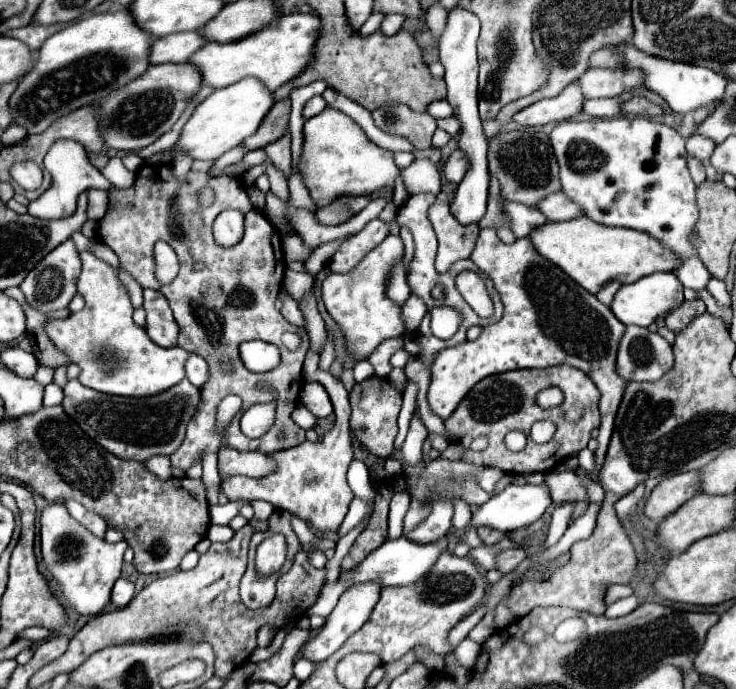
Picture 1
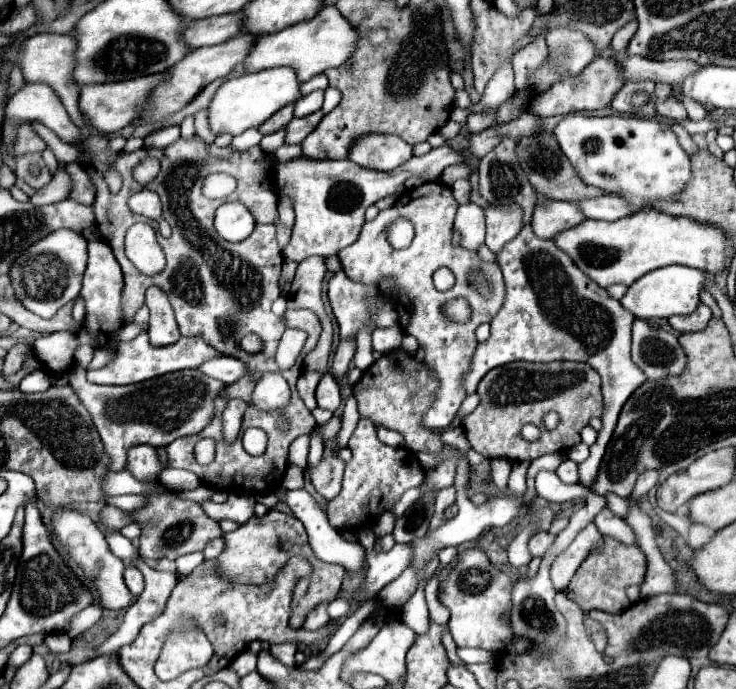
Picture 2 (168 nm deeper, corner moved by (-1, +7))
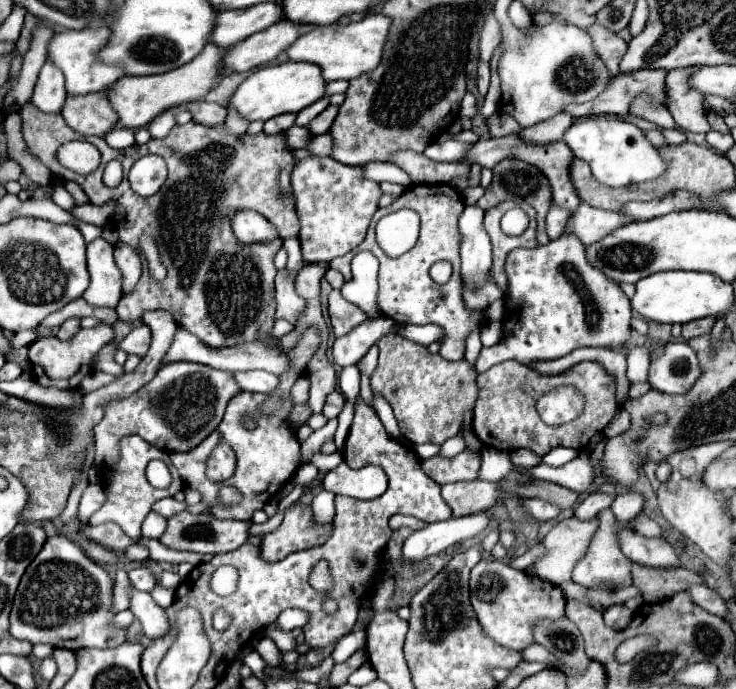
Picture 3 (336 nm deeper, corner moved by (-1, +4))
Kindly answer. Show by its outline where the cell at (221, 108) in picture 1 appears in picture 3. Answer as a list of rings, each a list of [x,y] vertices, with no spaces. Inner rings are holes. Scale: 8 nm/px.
[[[286,61],[262,67],[254,71],[232,95],[230,105],[240,111],[242,117],[248,121],[268,121],[282,113],[298,113],[304,107],[312,105],[314,101],[322,99],[326,95],[328,81],[322,79],[322,69],[314,63],[302,63],[302,61]]]

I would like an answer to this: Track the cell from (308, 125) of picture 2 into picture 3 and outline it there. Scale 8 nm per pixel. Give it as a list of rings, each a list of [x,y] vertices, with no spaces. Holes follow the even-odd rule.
[[[330,105],[326,111],[322,111],[322,113],[318,115],[318,119],[314,119],[314,121],[308,125],[308,129],[310,129],[314,135],[328,133],[330,127],[332,127],[332,123],[334,123],[334,119],[336,119],[336,115],[338,115],[338,107],[336,107],[336,105]]]

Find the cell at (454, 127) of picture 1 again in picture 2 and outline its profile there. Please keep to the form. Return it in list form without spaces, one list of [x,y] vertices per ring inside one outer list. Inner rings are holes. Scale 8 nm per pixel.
[[[470,114],[464,126],[468,126],[468,132],[482,132],[482,130],[486,130],[492,124],[492,120],[494,118],[490,118],[490,114],[488,116],[484,116],[484,114]]]

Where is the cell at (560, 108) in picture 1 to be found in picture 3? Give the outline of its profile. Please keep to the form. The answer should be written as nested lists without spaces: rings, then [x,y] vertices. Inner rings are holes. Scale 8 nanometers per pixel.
[[[640,69],[632,73],[620,73],[612,77],[608,89],[598,95],[590,103],[582,105],[570,105],[566,107],[566,113],[574,117],[590,117],[590,115],[628,115],[630,103],[640,95],[648,93],[654,103],[664,105],[666,101],[666,71],[662,69]],[[606,111],[606,113],[600,113]]]

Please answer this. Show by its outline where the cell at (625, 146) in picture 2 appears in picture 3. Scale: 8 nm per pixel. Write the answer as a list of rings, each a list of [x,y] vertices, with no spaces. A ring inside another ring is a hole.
[[[584,117],[584,119],[578,119],[566,131],[564,141],[568,143],[568,147],[574,151],[578,159],[584,159],[592,167],[592,175],[608,187],[622,187],[622,185],[656,179],[666,169],[666,163],[658,155],[658,149],[646,141],[646,137],[636,125],[626,121],[604,119],[604,117]]]

